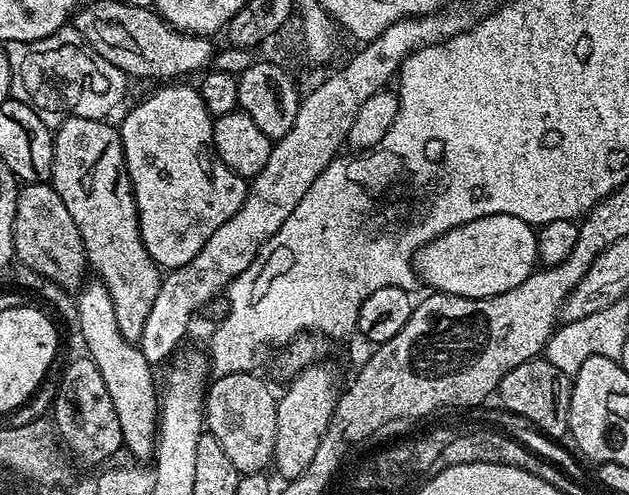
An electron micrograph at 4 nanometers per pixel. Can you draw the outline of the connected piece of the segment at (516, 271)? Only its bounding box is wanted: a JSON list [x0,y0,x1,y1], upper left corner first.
[414,214,537,300]

